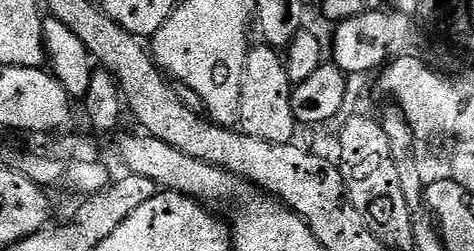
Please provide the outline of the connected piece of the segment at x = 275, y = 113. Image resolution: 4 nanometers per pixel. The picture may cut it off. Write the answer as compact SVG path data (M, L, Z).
M253 44L248 50L242 75L242 95L240 96L241 133L254 135L254 139L266 139L266 143L293 144L297 140L298 122L292 106L294 82L286 75L284 57L271 45Z

